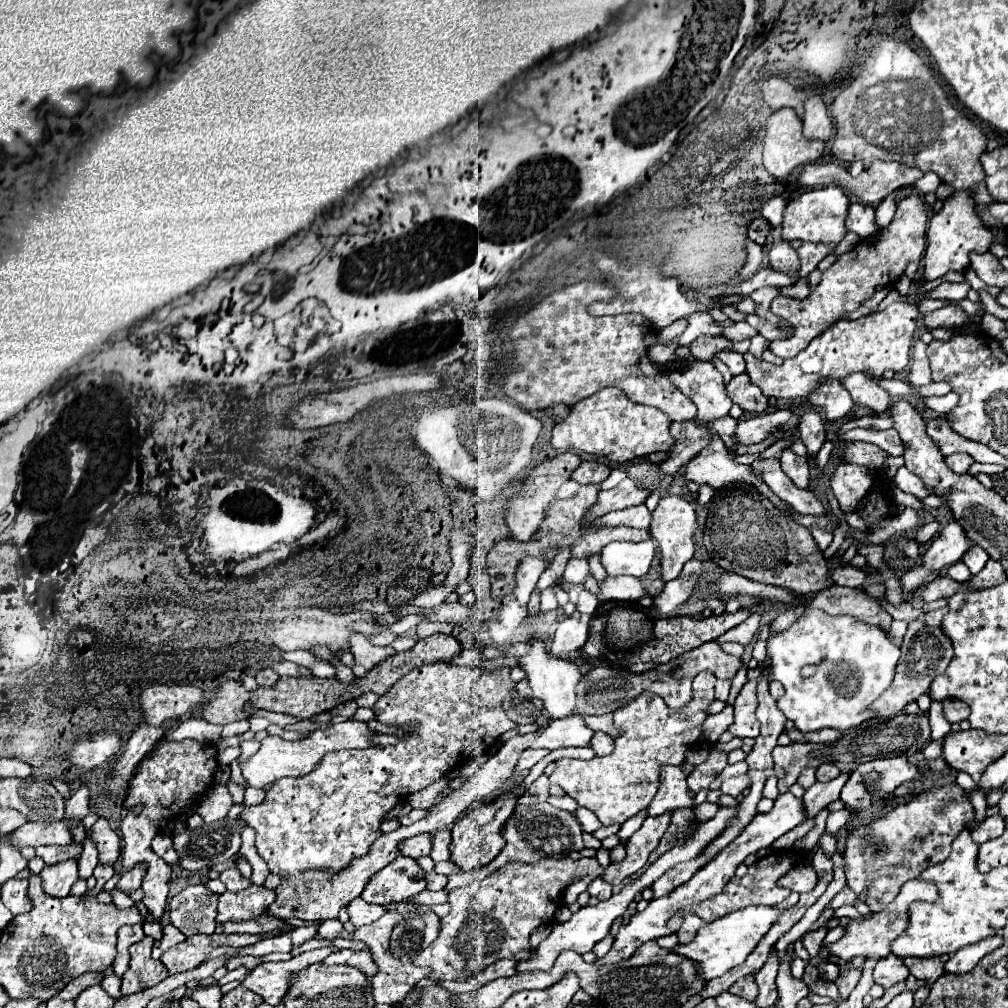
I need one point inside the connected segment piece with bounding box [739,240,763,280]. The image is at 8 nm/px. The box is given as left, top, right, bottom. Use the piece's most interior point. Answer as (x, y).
(754, 252)

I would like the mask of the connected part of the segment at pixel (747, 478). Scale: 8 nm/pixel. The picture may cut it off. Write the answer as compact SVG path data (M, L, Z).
M712 434L712 442L686 464L686 468L682 470L682 478L686 482L710 484L712 488L722 488L730 482L742 480L756 486L764 496L772 498L778 508L784 506L784 502L764 482L758 482L758 478L748 466L734 462L734 456L728 454L724 442L716 434Z

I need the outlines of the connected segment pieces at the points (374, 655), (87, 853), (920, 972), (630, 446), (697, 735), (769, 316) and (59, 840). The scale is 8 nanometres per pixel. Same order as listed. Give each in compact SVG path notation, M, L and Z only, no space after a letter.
M350 634L348 638L350 642L350 650L356 658L358 664L362 664L366 670L374 668L378 662L386 660L388 656L394 654L392 646L374 646L368 638L364 638L362 634Z
M86 830L86 838L84 838L84 852L78 860L78 870L80 870L80 878L88 878L92 876L94 868L98 864L98 850L96 850L96 842L92 842L92 838L88 838L88 830Z
M908 958L904 964L908 966L910 974L914 974L918 980L926 980L932 986L932 982L944 974L946 958Z
M606 388L570 408L570 414L562 422L558 422L552 430L552 448L578 450L622 464L648 456L652 452L670 450L674 440L670 438L668 430L670 430L670 420L664 412L652 406L632 404L622 394L622 390Z
M700 672L692 684L692 700L680 710L672 710L652 692L642 692L632 704L614 712L614 724L622 730L610 756L594 760L562 758L550 774L550 782L560 784L578 806L592 810L604 826L624 824L628 818L646 808L658 790L658 768L666 764L682 764L684 752L700 742L706 708L714 700L714 674Z
M758 288L756 292L752 292L750 298L756 304L754 314L760 316L760 318L764 318L764 320L768 320L768 322L772 322L772 324L780 324L780 318L770 312L770 304L772 304L772 300L776 296L780 296L780 290L778 288Z
M62 818L58 822L50 824L38 824L38 822L28 822L22 828L14 830L12 834L12 844L22 848L22 846L40 846L40 844L70 844L72 834L68 832L68 818Z

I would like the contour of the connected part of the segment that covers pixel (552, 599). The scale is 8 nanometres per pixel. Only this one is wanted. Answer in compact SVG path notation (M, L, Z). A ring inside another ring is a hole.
M552 588L548 590L542 590L542 596L540 596L540 610L542 612L548 612L548 610L556 610L558 604L556 604L556 596L552 594Z

